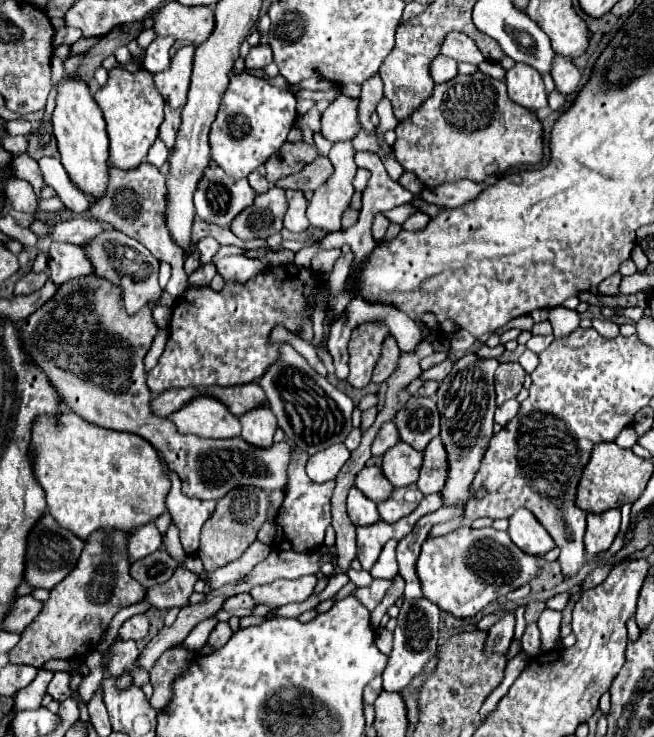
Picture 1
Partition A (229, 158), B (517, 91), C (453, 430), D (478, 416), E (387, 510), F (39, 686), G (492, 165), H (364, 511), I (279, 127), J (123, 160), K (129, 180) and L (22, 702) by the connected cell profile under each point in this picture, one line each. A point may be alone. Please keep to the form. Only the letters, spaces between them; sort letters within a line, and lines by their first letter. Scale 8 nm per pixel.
A I
B
C D
E
F L
G
H
J
K

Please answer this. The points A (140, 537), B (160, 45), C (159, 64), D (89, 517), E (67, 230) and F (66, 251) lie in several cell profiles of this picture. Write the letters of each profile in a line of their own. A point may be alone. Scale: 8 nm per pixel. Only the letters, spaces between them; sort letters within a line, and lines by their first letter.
A
B C
D
E
F

